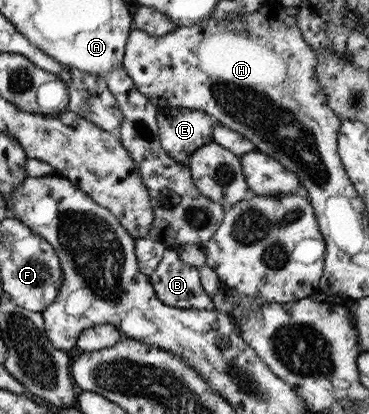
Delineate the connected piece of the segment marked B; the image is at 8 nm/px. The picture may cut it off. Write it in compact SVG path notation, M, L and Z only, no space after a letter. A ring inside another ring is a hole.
M166 248L148 281L155 296L167 306L213 311L211 296L203 291L197 272L179 259L175 249Z

